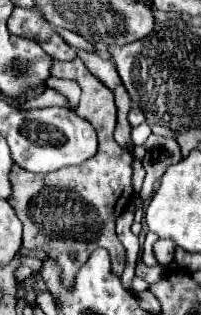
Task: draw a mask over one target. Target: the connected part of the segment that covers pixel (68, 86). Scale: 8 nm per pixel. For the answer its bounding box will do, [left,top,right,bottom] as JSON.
[46,77,81,110]

